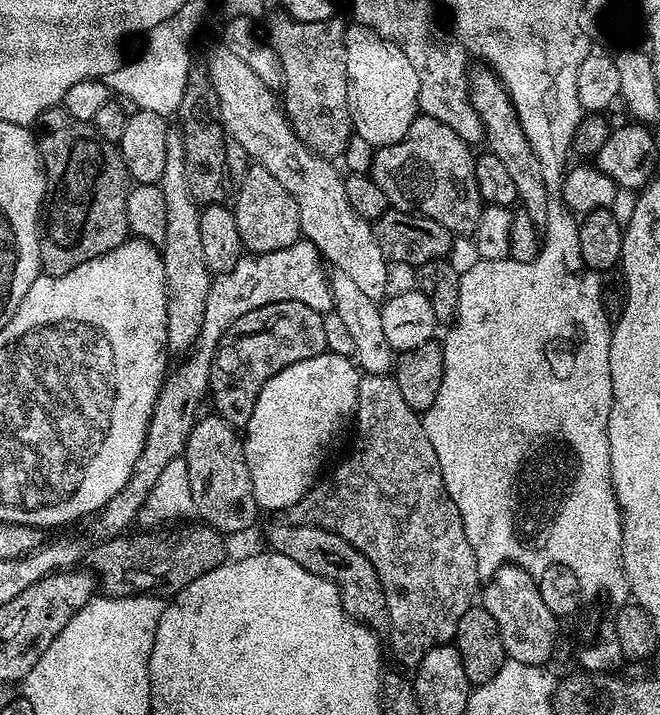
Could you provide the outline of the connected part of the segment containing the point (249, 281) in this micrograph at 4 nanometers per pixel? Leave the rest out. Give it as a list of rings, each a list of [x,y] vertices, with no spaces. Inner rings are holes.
[[[301,238],[282,250],[241,255],[240,261],[229,272],[217,275],[211,281],[200,336],[196,339],[195,347],[187,358],[179,361],[181,364],[176,369],[173,367],[165,375],[160,397],[156,399],[156,408],[148,423],[142,454],[126,486],[122,486],[122,490],[118,490],[118,494],[114,494],[114,498],[110,498],[110,502],[106,502],[106,506],[98,513],[100,524],[108,534],[124,534],[131,529],[128,527],[135,522],[136,515],[145,511],[148,497],[154,490],[154,482],[158,482],[162,470],[166,470],[166,465],[174,462],[174,458],[184,455],[194,423],[193,417],[197,415],[196,407],[209,395],[212,355],[225,330],[238,322],[242,314],[250,314],[250,310],[258,310],[262,306],[283,300],[302,302],[310,306],[310,310],[321,314],[333,311],[330,276],[327,271],[324,273],[324,268],[326,269],[326,264],[319,249],[309,240]]]

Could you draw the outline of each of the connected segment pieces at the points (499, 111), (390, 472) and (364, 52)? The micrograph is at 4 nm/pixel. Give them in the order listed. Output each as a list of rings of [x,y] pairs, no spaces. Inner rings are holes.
[[[487,66],[473,67],[468,74],[468,93],[474,102],[474,110],[478,110],[478,118],[484,127],[484,140],[487,151],[492,152],[502,162],[506,162],[506,171],[514,178],[516,195],[523,211],[533,218],[542,218],[548,213],[550,193],[542,178],[542,166],[526,138],[520,125],[518,114],[514,110],[514,102],[508,97],[508,89],[504,87],[500,77]]]
[[[363,373],[358,382],[357,406],[354,411],[356,418],[356,437],[352,440],[352,449],[348,452],[348,460],[344,460],[328,477],[325,475],[314,487],[310,488],[307,495],[299,497],[290,510],[289,519],[296,524],[310,524],[319,528],[330,530],[346,542],[350,542],[378,570],[378,578],[382,582],[382,590],[386,594],[386,606],[388,607],[388,628],[392,632],[392,652],[396,655],[396,660],[400,664],[405,664],[408,670],[415,669],[417,664],[422,662],[422,658],[427,652],[438,644],[447,644],[455,641],[458,630],[458,618],[466,614],[466,610],[473,607],[472,595],[477,595],[478,585],[482,577],[476,569],[476,559],[474,550],[470,550],[470,542],[466,542],[466,534],[462,526],[462,514],[458,514],[458,506],[448,497],[448,492],[442,482],[442,474],[438,466],[438,454],[434,454],[434,446],[430,446],[430,438],[426,438],[424,421],[406,402],[402,399],[402,390],[398,390],[398,382],[395,375]]]
[[[355,22],[344,30],[348,105],[353,133],[360,135],[373,149],[397,144],[407,134],[420,112],[418,74],[410,66],[410,58],[400,47],[372,28]]]

